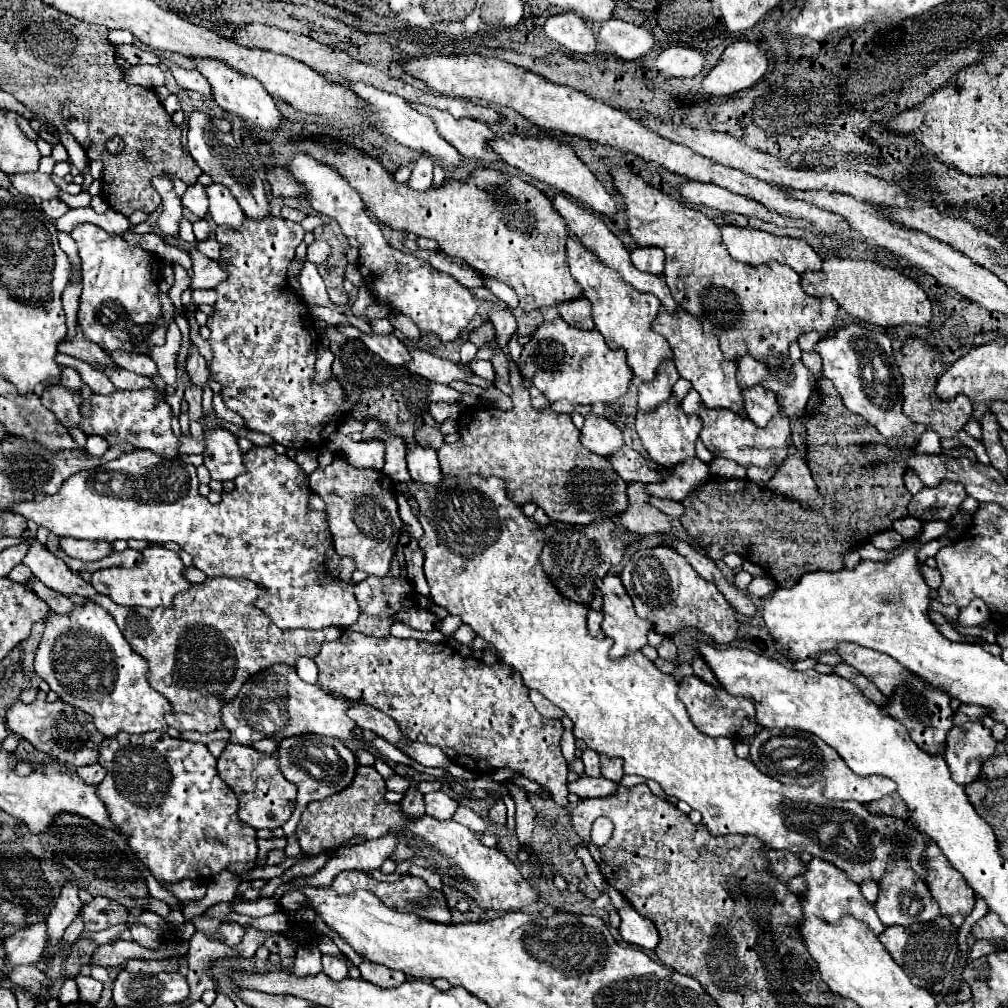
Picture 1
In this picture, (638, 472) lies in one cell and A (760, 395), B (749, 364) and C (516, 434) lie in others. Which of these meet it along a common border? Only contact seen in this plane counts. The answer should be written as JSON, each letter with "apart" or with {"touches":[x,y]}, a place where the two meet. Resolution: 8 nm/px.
{"A":"apart","B":"apart","C":{"touches":[616,472]}}

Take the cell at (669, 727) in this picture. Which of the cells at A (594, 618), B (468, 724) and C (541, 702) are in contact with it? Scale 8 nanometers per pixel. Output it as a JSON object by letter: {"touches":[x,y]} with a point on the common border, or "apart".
{"A":{"touches":[589,631]},"B":{"touches":[516,671]},"C":{"touches":[549,700]}}

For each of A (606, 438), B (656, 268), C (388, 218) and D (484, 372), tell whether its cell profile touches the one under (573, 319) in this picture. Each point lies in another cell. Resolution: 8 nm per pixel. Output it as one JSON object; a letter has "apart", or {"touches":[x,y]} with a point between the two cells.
{"A":"apart","B":"apart","C":{"touches":[569,300]},"D":"apart"}

